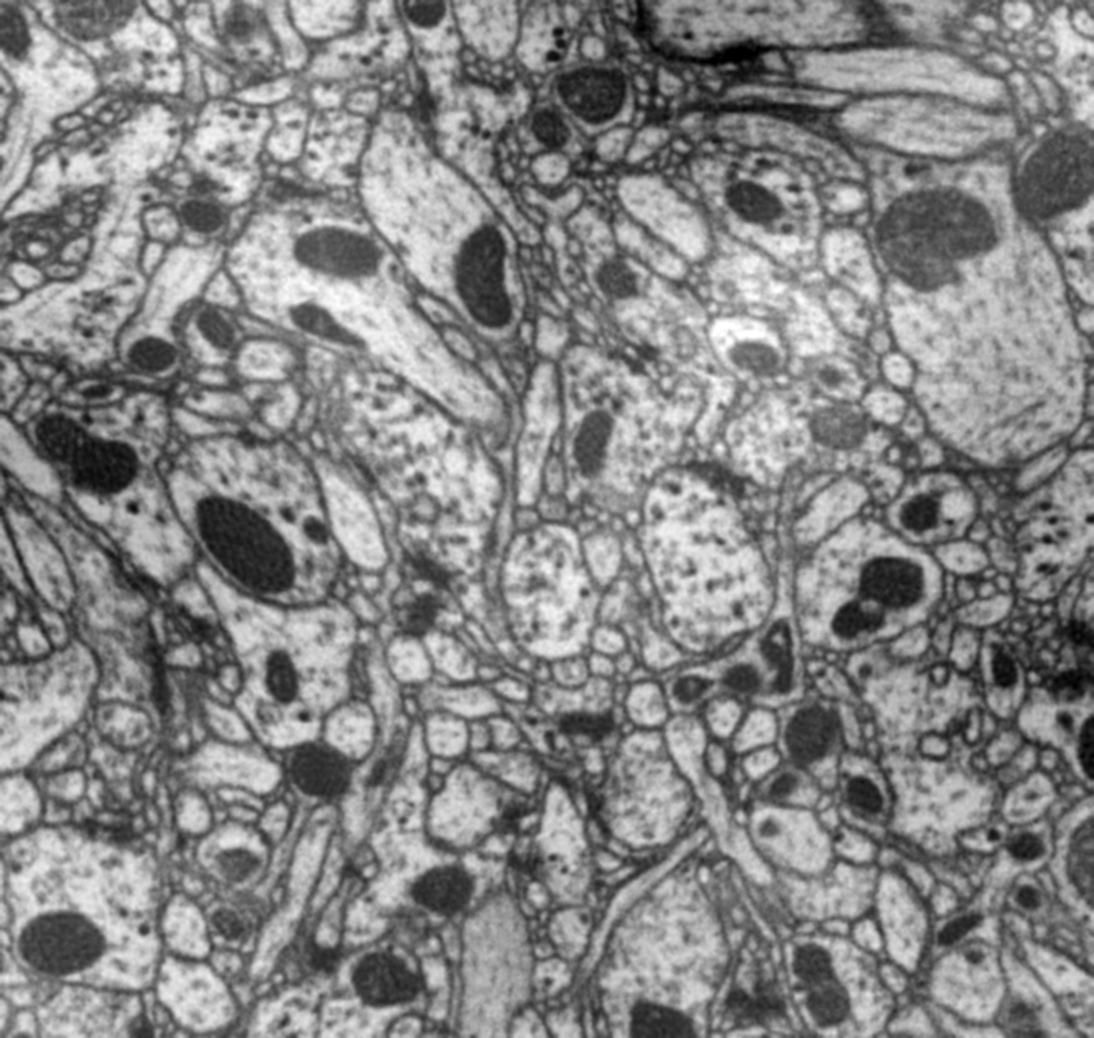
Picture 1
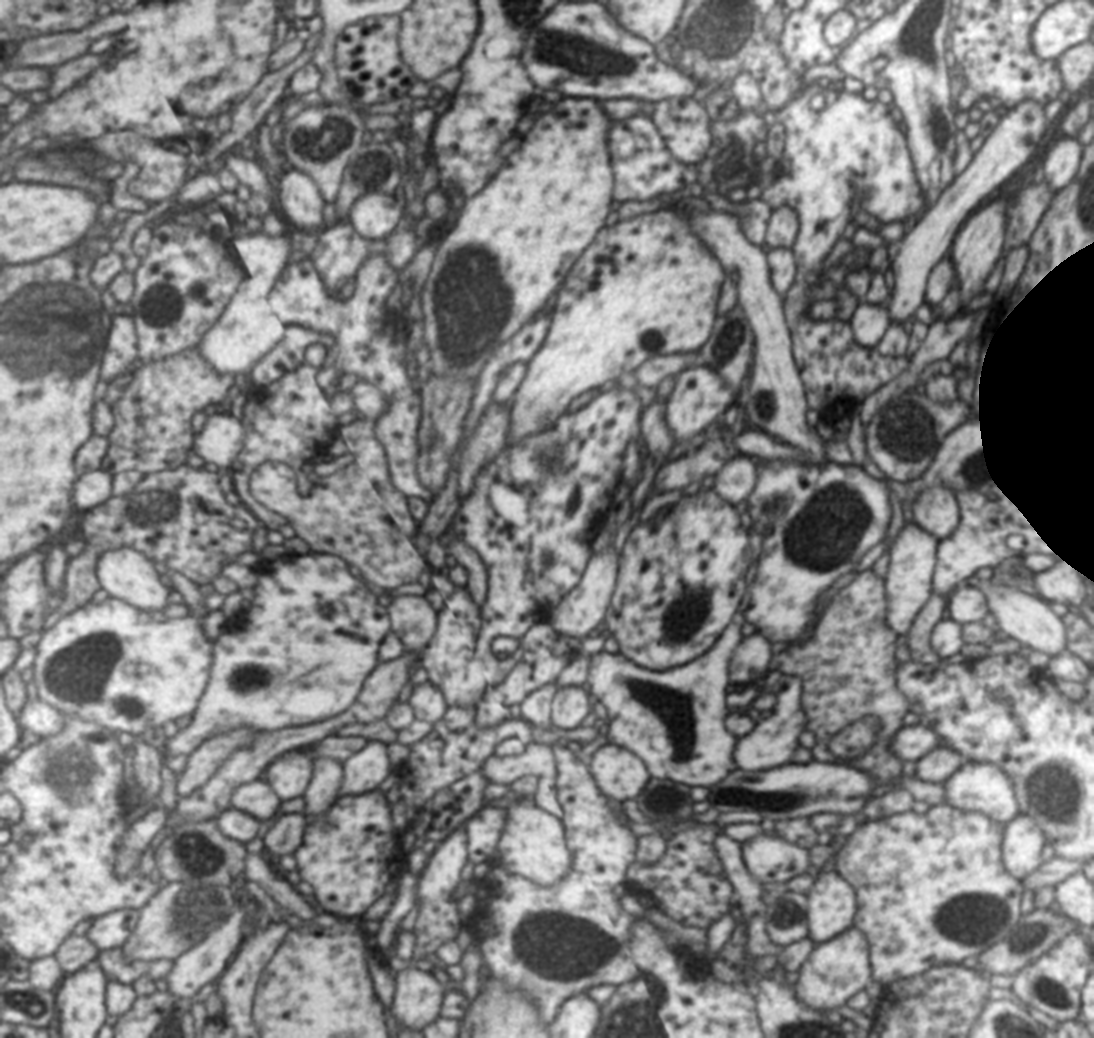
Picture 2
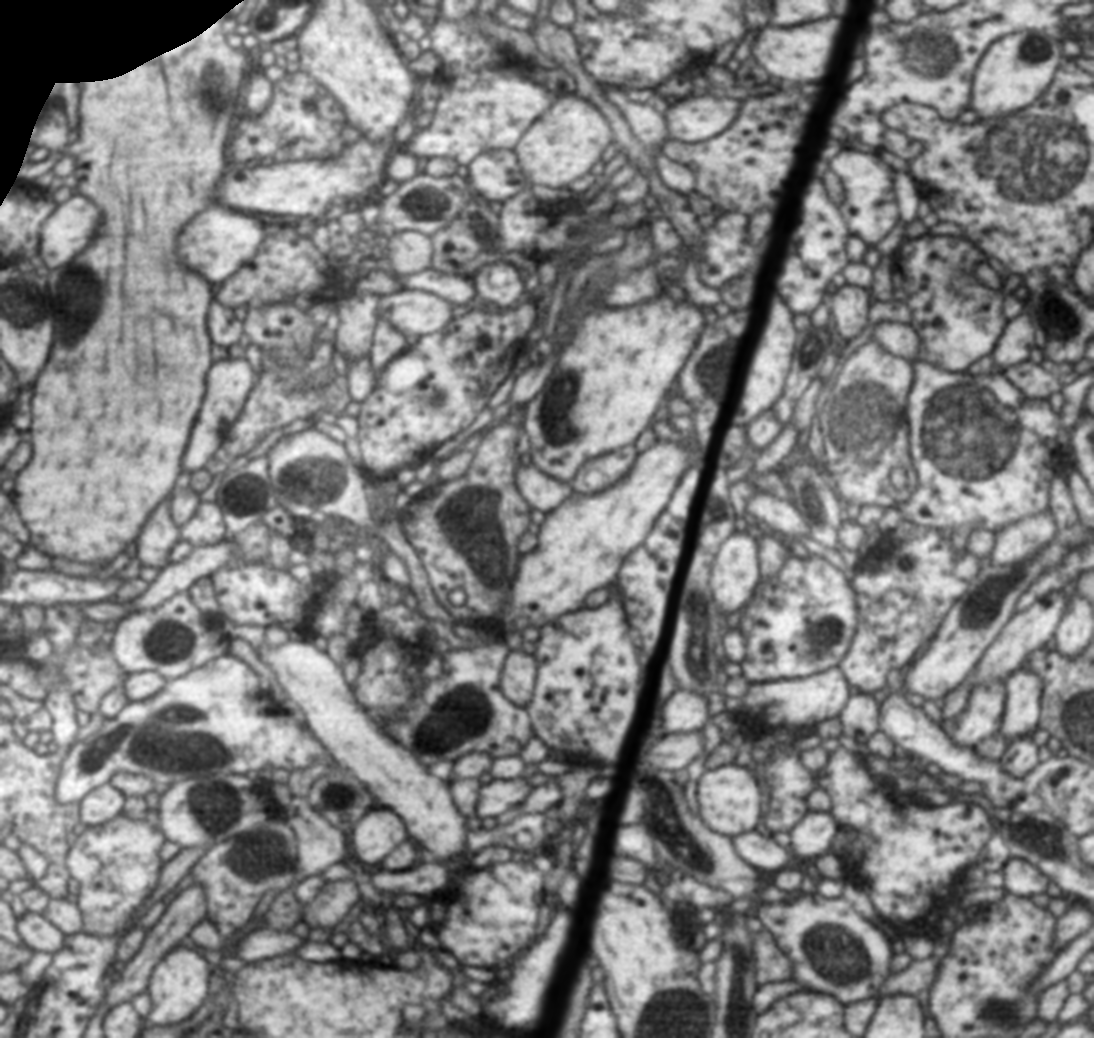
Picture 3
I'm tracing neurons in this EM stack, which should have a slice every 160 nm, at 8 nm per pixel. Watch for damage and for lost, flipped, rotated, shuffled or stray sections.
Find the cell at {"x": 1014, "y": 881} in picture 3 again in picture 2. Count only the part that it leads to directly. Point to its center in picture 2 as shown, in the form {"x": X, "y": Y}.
{"x": 936, "y": 767}

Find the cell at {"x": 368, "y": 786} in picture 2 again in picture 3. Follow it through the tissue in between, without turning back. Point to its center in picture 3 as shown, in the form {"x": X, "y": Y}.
{"x": 500, "y": 796}

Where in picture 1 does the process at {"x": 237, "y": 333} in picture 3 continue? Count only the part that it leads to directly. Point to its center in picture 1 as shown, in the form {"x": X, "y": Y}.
{"x": 842, "y": 198}

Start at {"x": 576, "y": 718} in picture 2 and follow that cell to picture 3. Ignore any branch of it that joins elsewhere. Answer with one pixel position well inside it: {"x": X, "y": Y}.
{"x": 685, "y": 713}

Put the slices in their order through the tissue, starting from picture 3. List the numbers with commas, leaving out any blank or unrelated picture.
3, 1, 2

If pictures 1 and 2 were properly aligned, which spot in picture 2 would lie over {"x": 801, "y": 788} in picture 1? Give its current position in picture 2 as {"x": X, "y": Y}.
{"x": 184, "y": 861}

